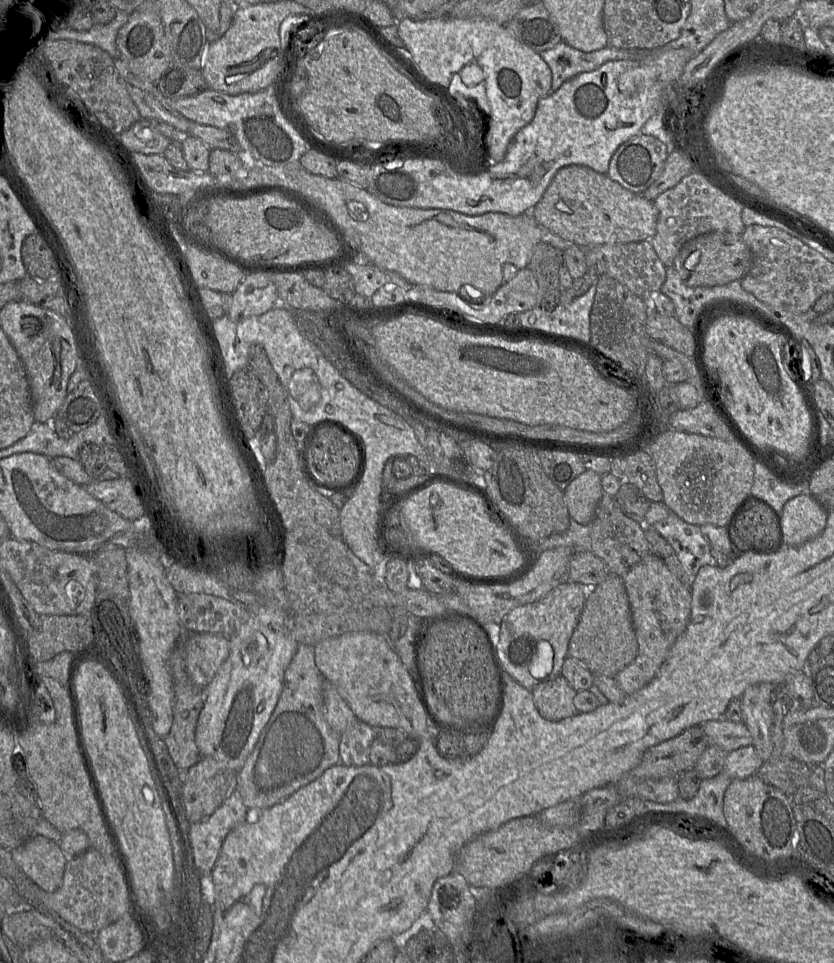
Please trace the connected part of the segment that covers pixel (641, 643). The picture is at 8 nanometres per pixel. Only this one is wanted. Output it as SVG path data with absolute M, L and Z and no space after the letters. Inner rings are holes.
M650 553L624 577L633 626L638 642L635 660L615 677L619 687L632 695L648 685L658 674L671 648L684 632L691 613L691 592L655 554Z

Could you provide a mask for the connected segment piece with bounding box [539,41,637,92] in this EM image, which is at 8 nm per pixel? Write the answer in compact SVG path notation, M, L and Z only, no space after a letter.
M562 41L539 55L551 70L551 92L556 92L564 82L581 73L594 71L609 61L635 59L637 52L607 46L585 53Z

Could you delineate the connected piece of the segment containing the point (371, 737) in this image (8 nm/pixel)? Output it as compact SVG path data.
M357 720L341 735L339 764L345 766L364 766L370 764L370 748L376 737L376 728Z

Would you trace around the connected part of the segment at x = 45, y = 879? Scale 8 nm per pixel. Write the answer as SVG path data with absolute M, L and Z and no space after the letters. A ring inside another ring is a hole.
M33 835L11 854L18 868L40 889L51 893L60 887L68 857L58 843Z

